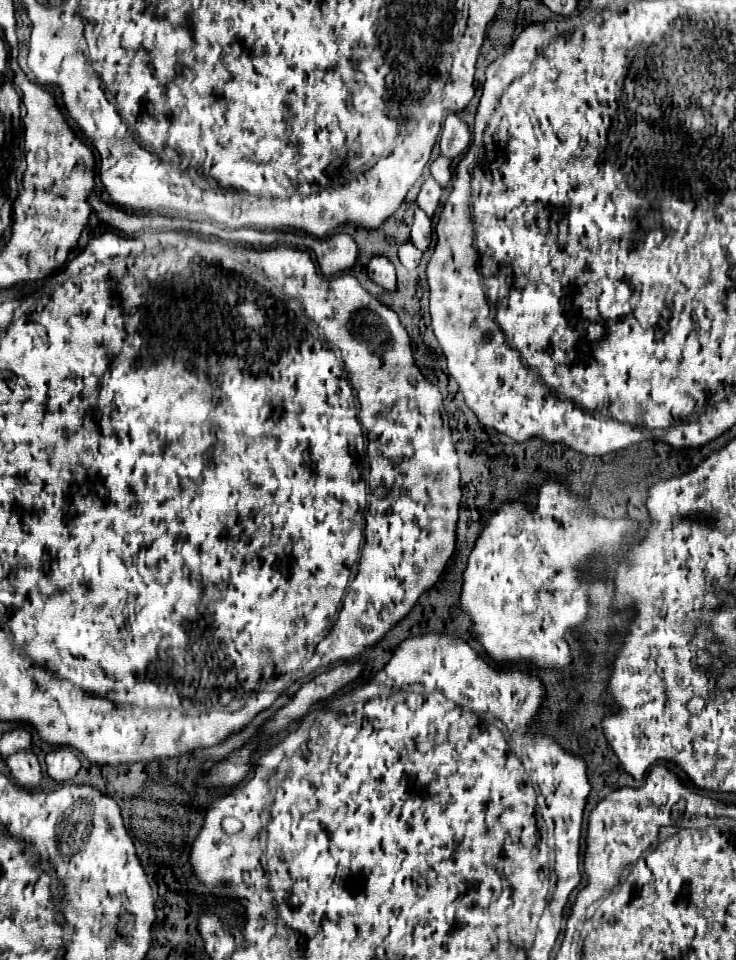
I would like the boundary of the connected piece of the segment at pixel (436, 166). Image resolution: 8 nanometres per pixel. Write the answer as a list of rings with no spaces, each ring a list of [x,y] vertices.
[[[439,156],[439,158],[437,158],[437,160],[433,160],[433,162],[431,162],[431,166],[429,166],[431,176],[439,182],[439,186],[447,186],[447,182],[451,180],[449,164],[451,164],[451,160],[447,160],[445,156]]]

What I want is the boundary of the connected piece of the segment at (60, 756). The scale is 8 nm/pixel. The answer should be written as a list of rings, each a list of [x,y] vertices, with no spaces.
[[[57,748],[57,750],[51,750],[45,758],[45,764],[47,764],[47,774],[57,780],[57,782],[67,782],[67,780],[73,780],[75,774],[79,772],[81,768],[81,762],[79,762],[79,756],[75,750],[71,748]]]

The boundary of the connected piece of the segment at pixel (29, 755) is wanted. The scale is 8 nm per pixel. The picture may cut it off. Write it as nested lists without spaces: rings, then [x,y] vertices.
[[[31,750],[11,754],[7,758],[7,766],[11,770],[11,776],[25,788],[39,784],[41,780],[41,766],[39,766],[37,756]]]

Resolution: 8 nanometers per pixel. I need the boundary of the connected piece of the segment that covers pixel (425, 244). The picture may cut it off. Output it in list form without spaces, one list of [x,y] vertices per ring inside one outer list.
[[[419,208],[415,210],[415,222],[413,222],[413,228],[411,228],[411,242],[421,252],[425,252],[429,248],[429,244],[431,244],[431,220]]]

